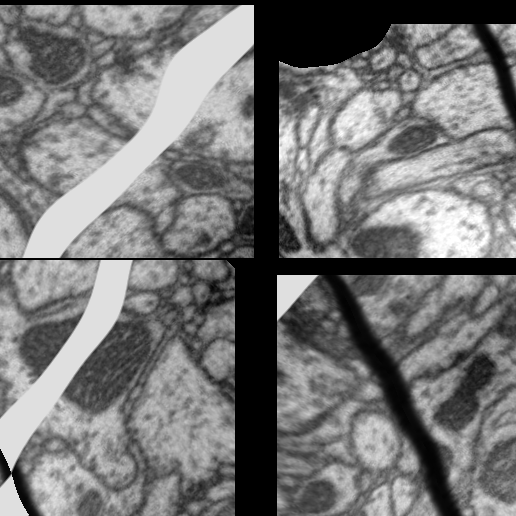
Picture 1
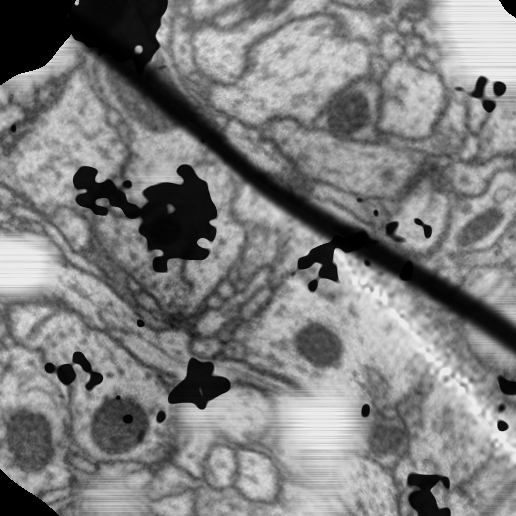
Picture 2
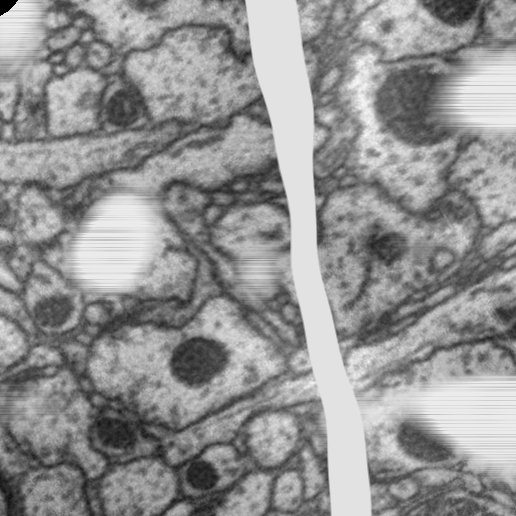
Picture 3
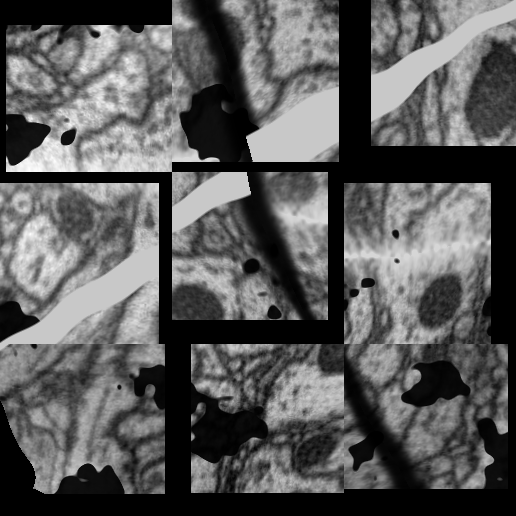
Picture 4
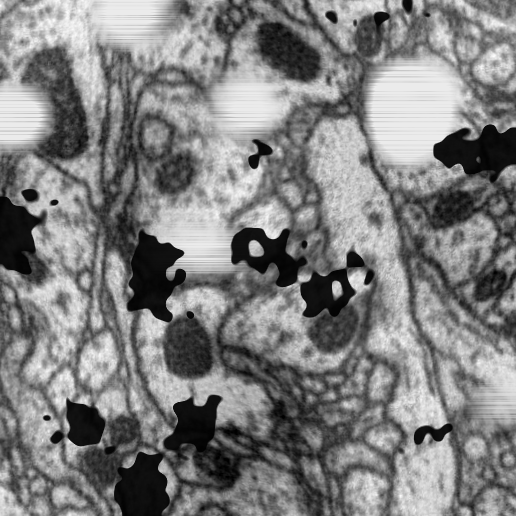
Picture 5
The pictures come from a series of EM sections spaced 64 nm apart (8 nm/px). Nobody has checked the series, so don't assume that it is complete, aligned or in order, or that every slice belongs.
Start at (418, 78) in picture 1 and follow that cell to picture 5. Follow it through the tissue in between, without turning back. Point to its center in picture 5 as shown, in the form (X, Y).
(499, 205)

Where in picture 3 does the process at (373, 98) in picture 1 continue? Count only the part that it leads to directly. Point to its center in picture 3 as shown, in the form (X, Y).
(71, 99)

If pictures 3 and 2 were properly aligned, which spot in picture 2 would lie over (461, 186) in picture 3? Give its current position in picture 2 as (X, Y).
(119, 174)

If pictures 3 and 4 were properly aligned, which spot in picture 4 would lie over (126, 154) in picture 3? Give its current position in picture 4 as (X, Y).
(116, 248)

